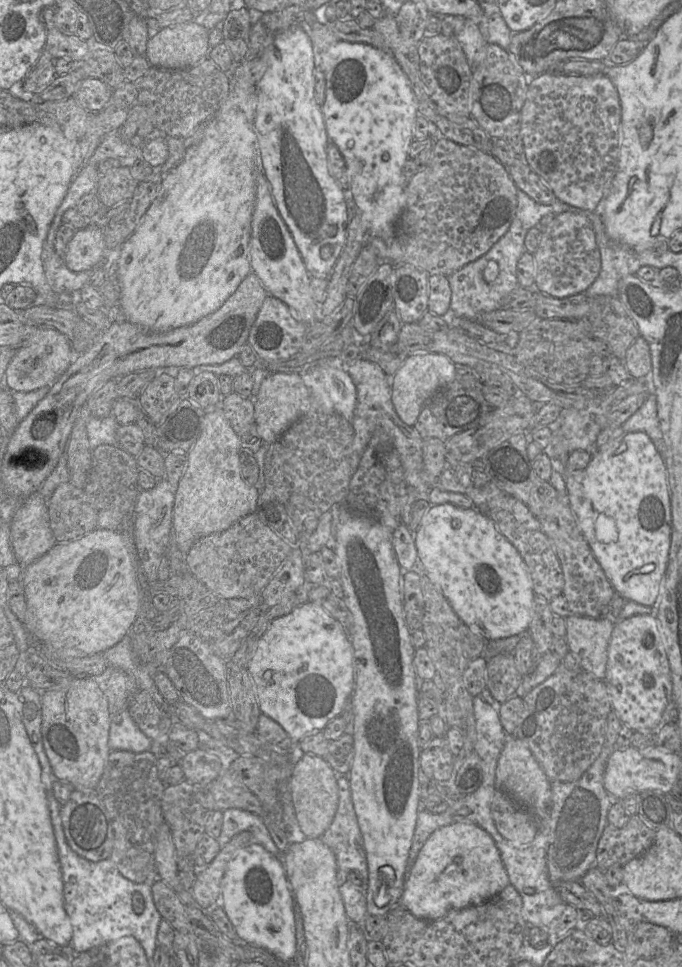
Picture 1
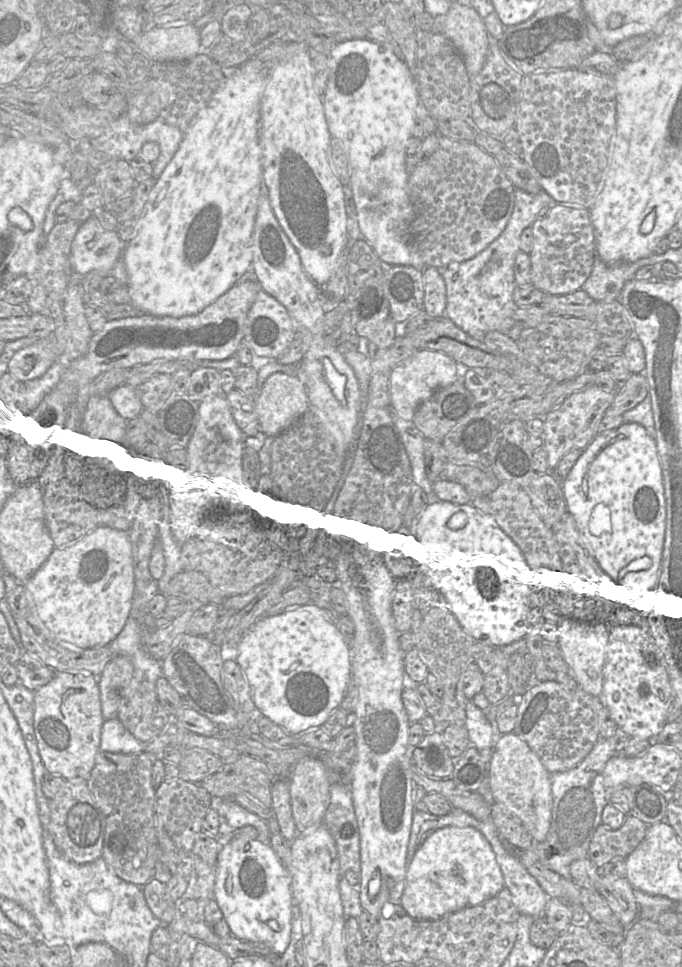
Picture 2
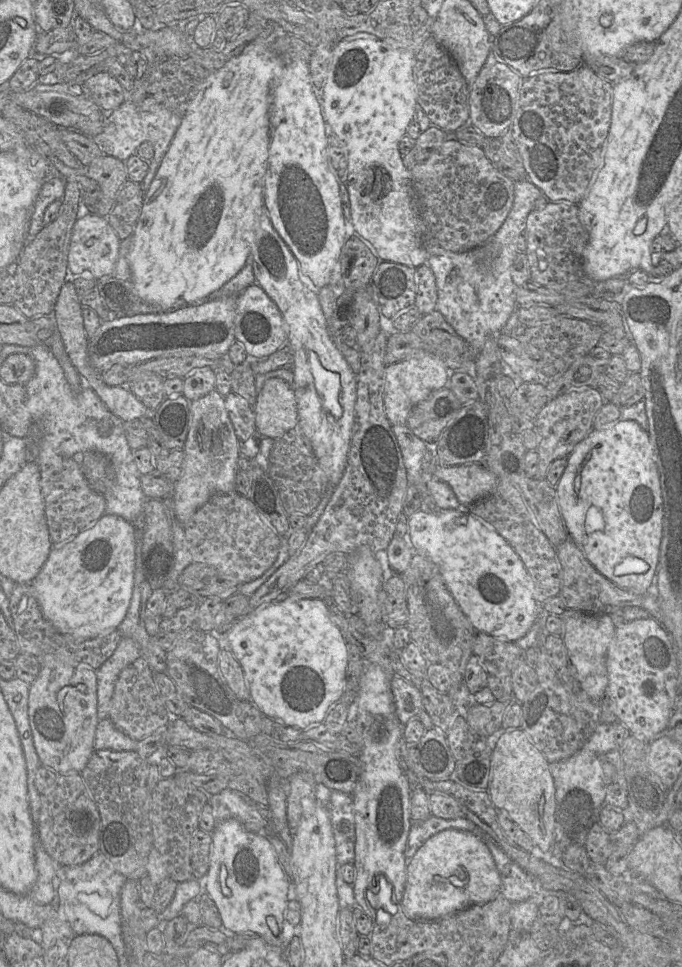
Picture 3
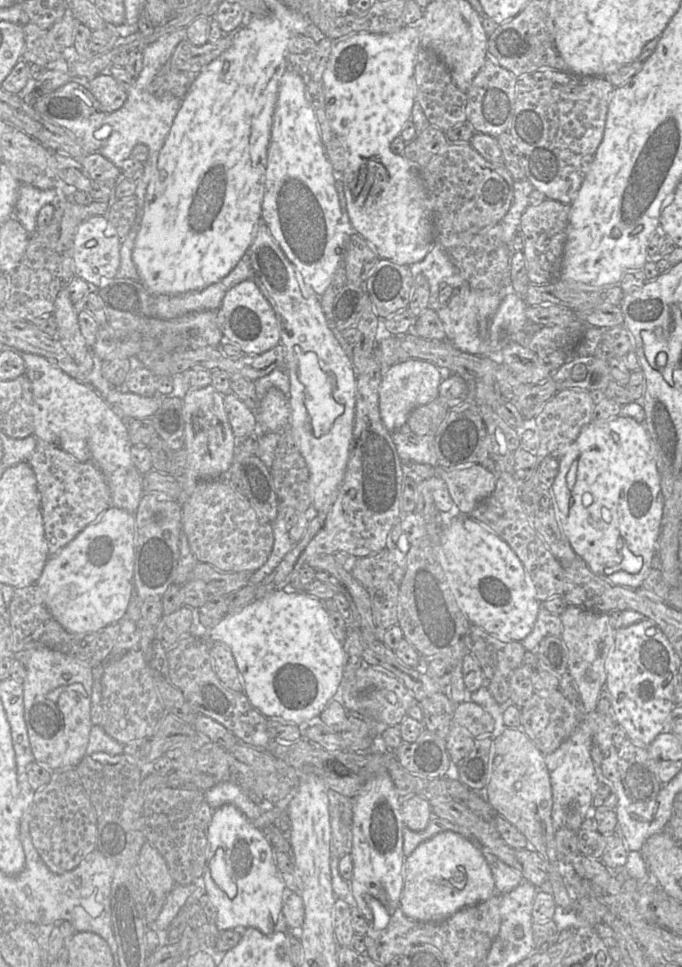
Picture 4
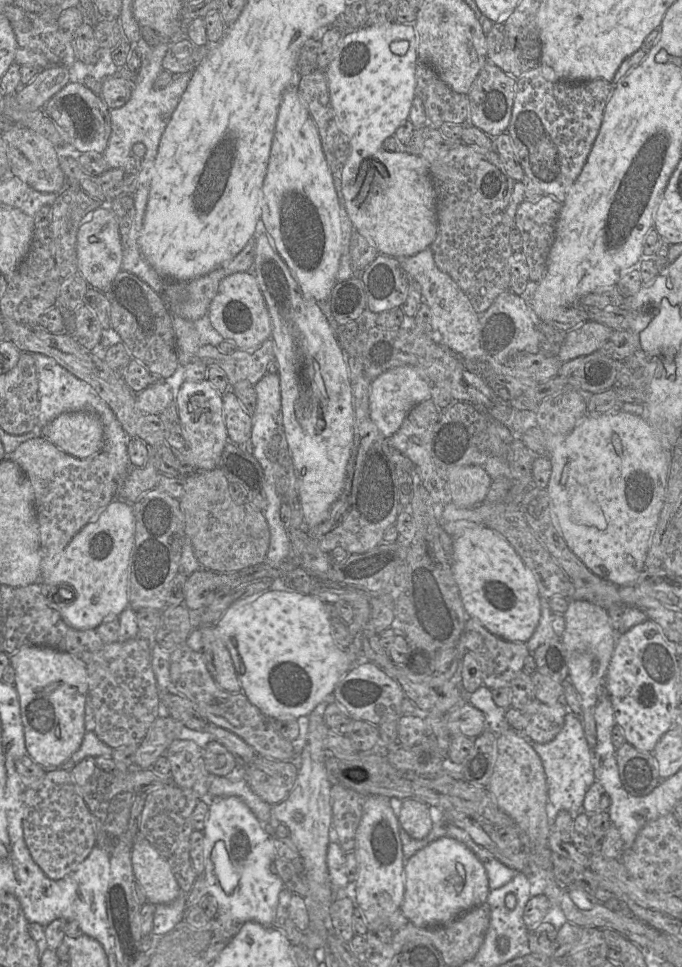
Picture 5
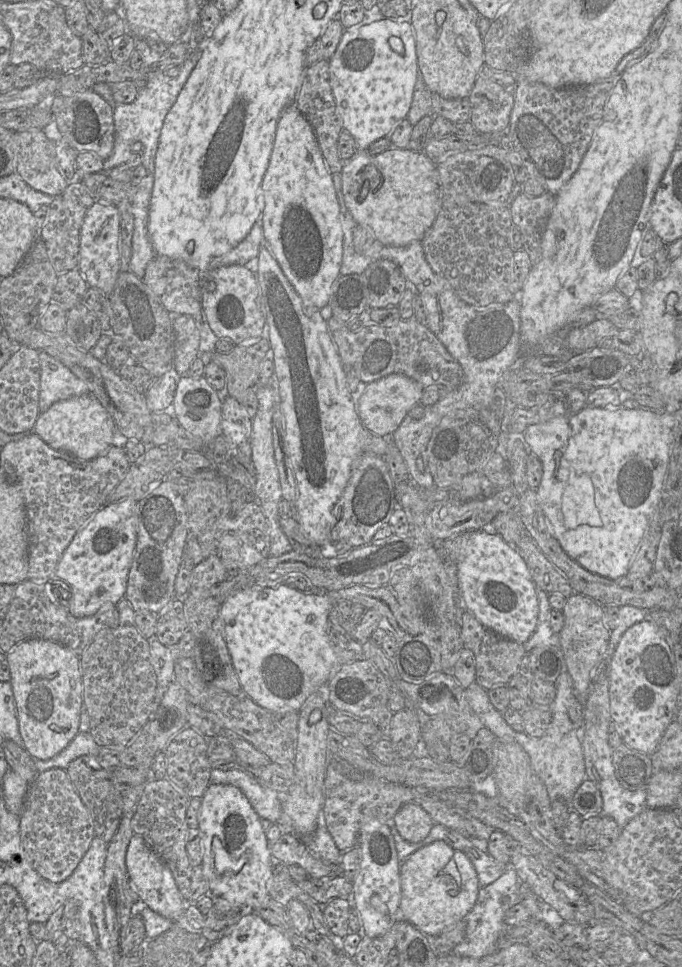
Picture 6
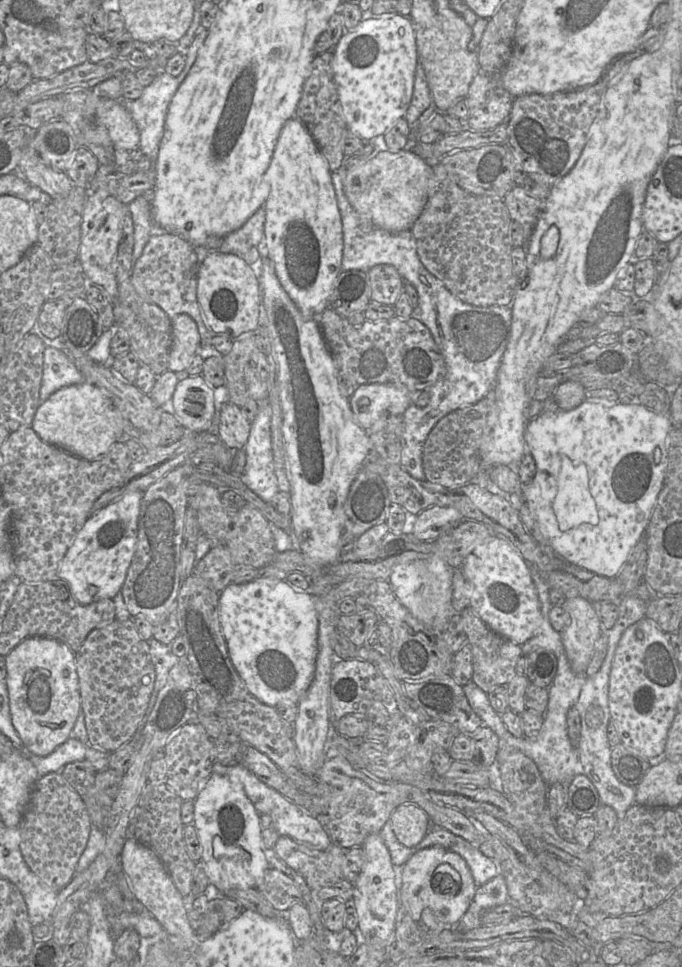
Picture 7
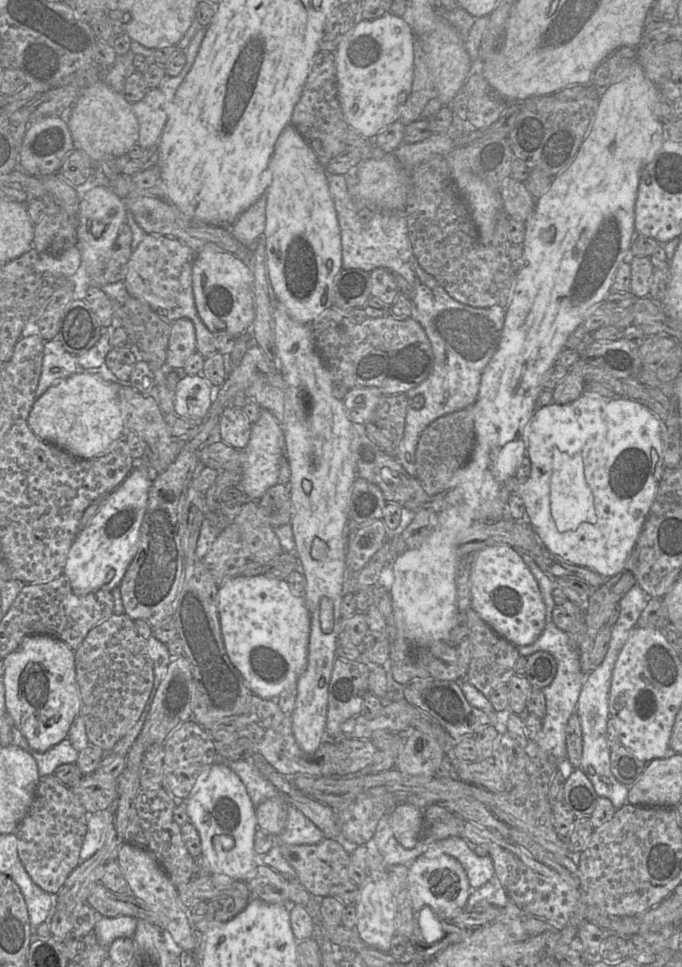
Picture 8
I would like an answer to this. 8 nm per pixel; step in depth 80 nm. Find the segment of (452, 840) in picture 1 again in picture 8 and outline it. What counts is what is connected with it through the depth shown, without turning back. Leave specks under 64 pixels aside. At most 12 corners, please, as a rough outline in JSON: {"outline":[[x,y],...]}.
{"outline":[[447,854],[408,865],[412,918],[429,907],[451,921],[472,892]]}

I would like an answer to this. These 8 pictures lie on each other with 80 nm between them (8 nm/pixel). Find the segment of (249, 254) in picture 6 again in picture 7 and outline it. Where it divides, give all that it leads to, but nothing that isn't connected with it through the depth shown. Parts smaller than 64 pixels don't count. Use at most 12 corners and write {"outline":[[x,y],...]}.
{"outline":[[262,206],[216,251],[242,257],[262,240]]}

